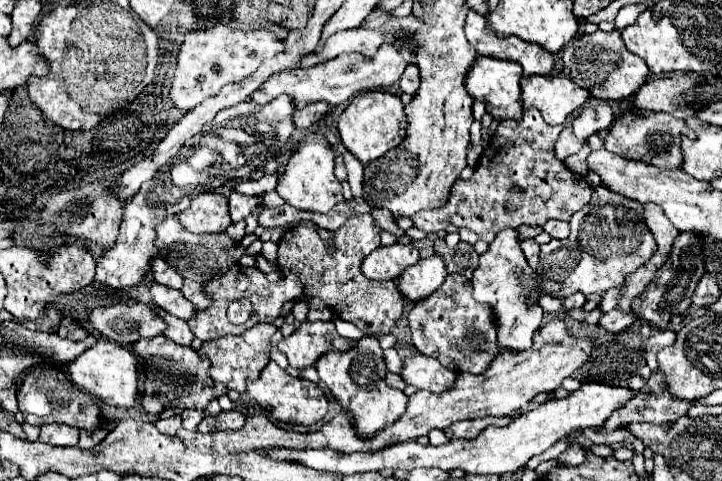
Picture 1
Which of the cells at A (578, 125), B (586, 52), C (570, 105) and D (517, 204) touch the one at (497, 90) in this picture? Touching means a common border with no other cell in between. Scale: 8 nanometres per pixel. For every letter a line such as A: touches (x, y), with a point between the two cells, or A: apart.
A: apart
B: apart
C: touches (520, 93)
D: touches (514, 120)

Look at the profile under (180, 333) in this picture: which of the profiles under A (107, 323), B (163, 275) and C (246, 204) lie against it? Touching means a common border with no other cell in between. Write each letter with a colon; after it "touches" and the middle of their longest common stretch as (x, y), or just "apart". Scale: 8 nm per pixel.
A: touches (161, 317)
B: apart
C: apart

